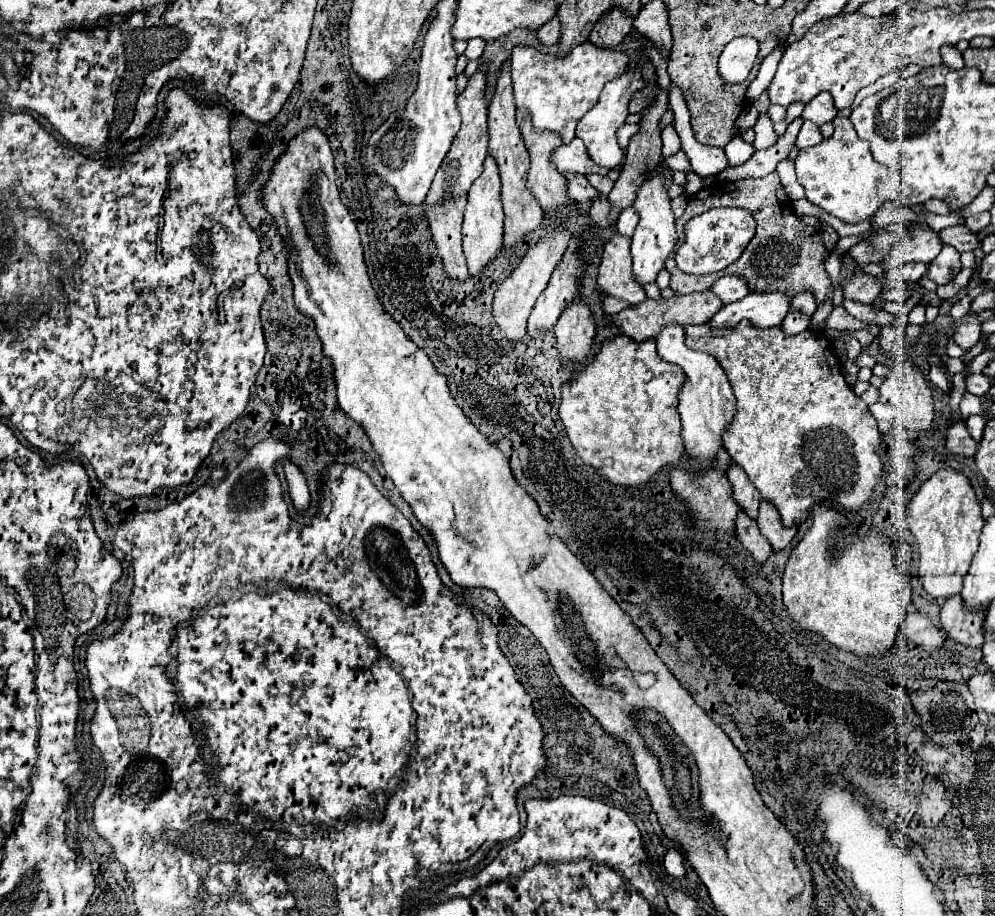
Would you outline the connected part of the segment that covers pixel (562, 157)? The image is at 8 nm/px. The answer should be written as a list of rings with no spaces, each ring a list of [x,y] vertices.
[[[573,139],[567,145],[559,145],[553,155],[551,155],[551,163],[557,167],[559,173],[581,173],[581,175],[589,175],[589,173],[609,173],[609,169],[605,167],[597,167],[587,151],[581,139]]]

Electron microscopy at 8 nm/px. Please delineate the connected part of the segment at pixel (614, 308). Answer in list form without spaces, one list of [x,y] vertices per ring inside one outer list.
[[[603,297],[601,299],[601,309],[603,309],[603,313],[607,313],[607,315],[615,315],[615,313],[619,313],[621,309],[625,309],[625,307],[629,307],[627,303],[623,303],[621,299],[611,299],[611,297]]]

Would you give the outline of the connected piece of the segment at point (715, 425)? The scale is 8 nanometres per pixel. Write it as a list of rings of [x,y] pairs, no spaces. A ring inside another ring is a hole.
[[[665,327],[655,341],[659,357],[663,361],[679,365],[687,375],[687,383],[679,395],[679,415],[683,425],[681,437],[685,441],[685,455],[699,461],[703,467],[709,467],[723,447],[723,433],[729,429],[729,423],[733,423],[733,417],[737,413],[737,399],[733,395],[733,389],[727,381],[725,371],[709,353],[699,353],[685,345],[685,331],[681,327]]]

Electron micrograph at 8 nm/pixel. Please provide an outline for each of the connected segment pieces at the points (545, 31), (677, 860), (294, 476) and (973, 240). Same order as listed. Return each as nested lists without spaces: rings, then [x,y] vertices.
[[[553,17],[549,23],[545,23],[545,25],[537,31],[537,37],[539,37],[539,41],[545,43],[545,45],[555,45],[555,43],[559,43],[559,37],[561,37],[559,17]]]
[[[676,846],[668,851],[664,856],[664,867],[666,872],[673,877],[685,877],[685,854],[680,846]]]
[[[285,463],[285,475],[287,475],[287,483],[289,483],[289,493],[291,493],[291,499],[297,507],[297,511],[307,509],[311,497],[309,497],[309,489],[307,489],[307,481],[305,481],[303,473],[299,471],[297,465]]]
[[[955,225],[939,231],[939,237],[945,245],[955,247],[959,253],[963,251],[973,251],[979,247],[979,239],[975,233],[971,233],[965,225]]]

